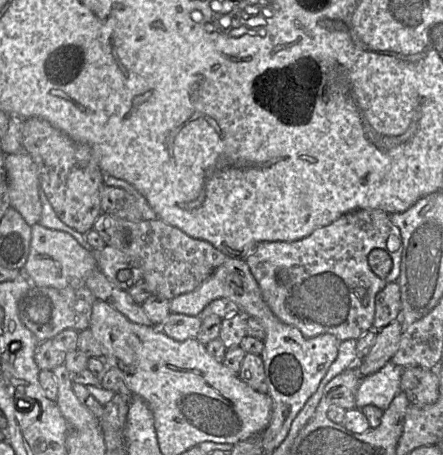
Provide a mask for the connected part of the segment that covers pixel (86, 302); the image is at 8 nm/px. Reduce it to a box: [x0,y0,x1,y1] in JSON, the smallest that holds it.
[18,285,96,342]

